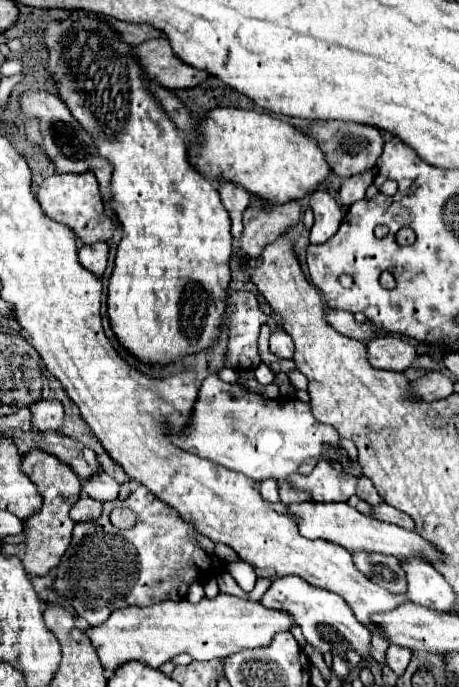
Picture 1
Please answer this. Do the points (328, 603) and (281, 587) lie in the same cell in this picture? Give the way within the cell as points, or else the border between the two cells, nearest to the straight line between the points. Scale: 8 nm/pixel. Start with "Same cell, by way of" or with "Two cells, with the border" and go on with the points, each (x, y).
Same cell, by way of (305, 597)

